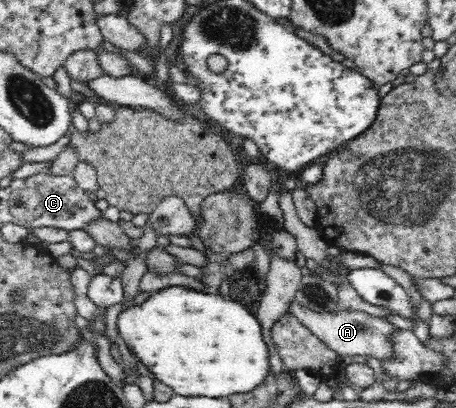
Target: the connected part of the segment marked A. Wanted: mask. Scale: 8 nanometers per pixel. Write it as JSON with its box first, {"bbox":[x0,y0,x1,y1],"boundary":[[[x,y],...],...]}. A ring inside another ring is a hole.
{"bbox":[289,299,399,360],"boundary":[[[296,299],[291,301],[289,313],[303,325],[305,325],[319,340],[329,349],[336,351],[338,355],[365,355],[373,356],[377,360],[388,360],[394,356],[390,344],[393,333],[399,333],[399,329],[389,324],[383,317],[377,318],[364,311],[338,311],[337,313],[315,313]]]}

